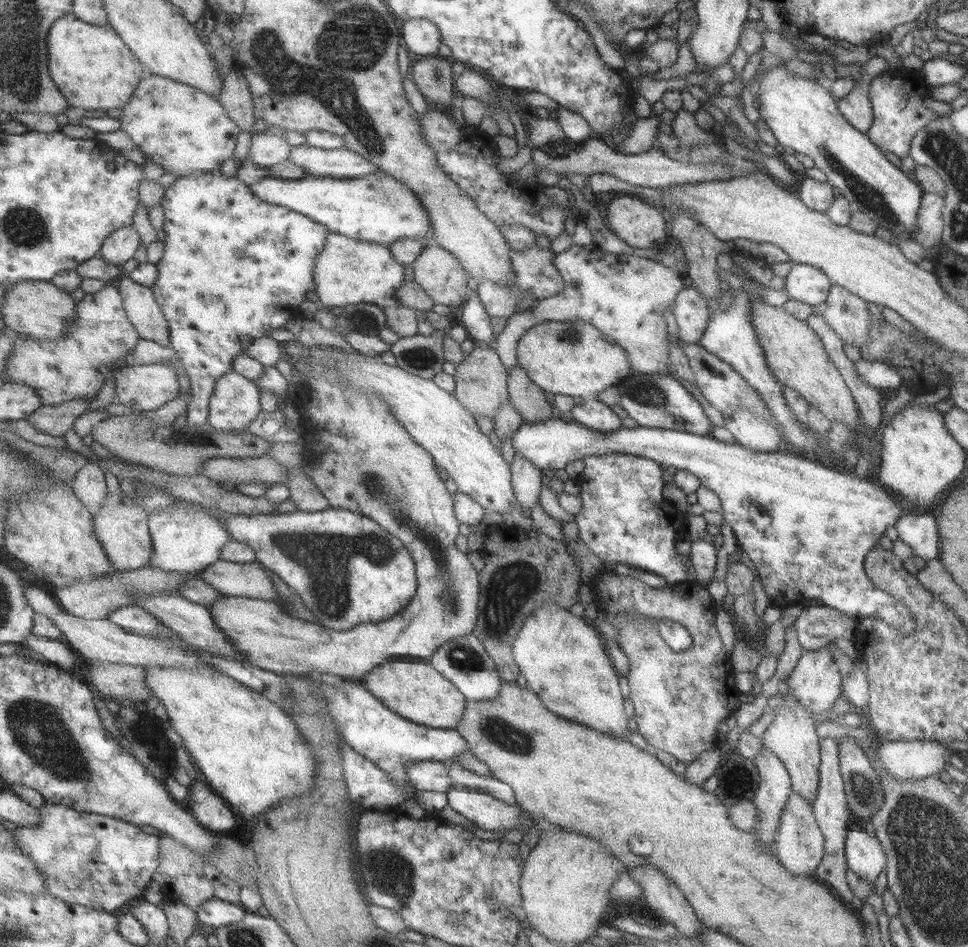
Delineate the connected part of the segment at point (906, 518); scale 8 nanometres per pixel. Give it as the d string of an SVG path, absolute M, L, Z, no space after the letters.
M904 514L894 526L898 537L913 550L913 554L926 561L940 554L940 534L933 515Z

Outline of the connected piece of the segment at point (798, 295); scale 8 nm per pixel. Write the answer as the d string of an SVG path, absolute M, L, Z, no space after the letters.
M793 263L785 278L789 298L806 302L814 308L824 305L832 285L823 270L805 264Z

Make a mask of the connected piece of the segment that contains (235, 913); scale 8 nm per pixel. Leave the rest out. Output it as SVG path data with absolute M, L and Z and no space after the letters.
M215 897L210 902L206 902L198 914L202 927L213 926L219 929L221 926L242 922L248 913L249 911L242 905Z

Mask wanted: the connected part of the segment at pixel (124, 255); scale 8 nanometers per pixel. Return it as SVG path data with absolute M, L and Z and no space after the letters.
M134 225L124 227L108 237L99 256L105 258L110 264L124 265L128 260L137 258L142 245L141 234Z

